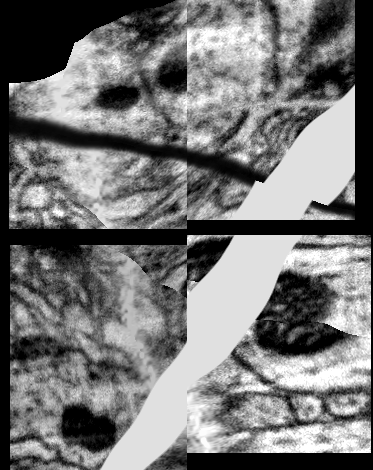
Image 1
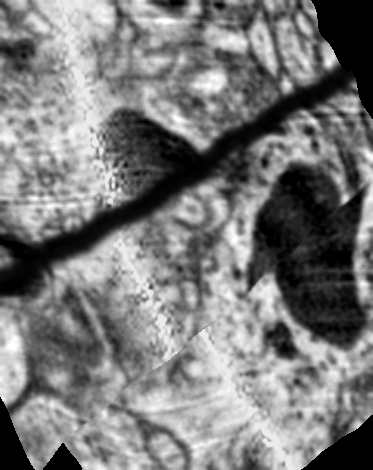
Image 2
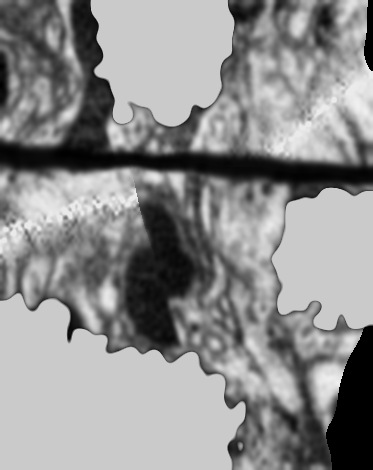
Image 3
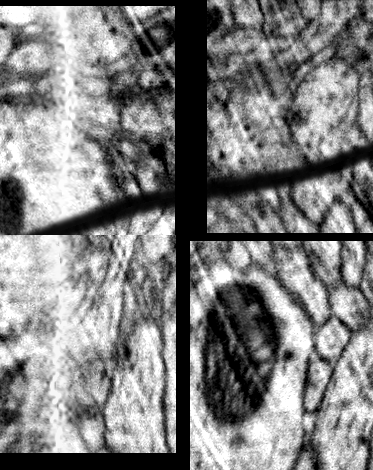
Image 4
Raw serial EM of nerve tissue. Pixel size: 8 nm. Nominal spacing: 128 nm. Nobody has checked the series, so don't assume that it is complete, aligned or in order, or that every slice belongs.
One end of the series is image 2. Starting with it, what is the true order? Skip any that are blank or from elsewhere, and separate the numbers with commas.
2, 3, 4, 1

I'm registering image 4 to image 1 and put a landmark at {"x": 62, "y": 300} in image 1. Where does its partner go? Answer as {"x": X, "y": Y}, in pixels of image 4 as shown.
{"x": 241, "y": 139}

